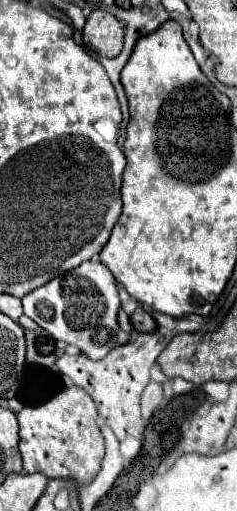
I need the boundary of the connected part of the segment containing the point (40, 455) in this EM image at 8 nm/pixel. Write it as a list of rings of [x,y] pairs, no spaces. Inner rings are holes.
[[[80,387],[62,389],[58,395],[54,395],[44,405],[22,407],[22,411],[16,413],[16,417],[18,417],[18,425],[20,425],[18,449],[24,459],[26,473],[44,473],[48,479],[70,477],[78,485],[82,485],[82,483],[92,481],[94,475],[100,471],[100,461],[104,457],[104,439],[102,439],[100,427],[98,427],[98,413],[96,413],[96,405],[90,399],[90,395],[86,391],[82,391]]]

